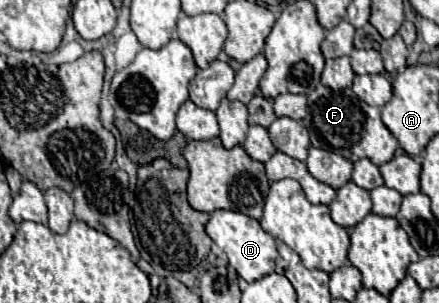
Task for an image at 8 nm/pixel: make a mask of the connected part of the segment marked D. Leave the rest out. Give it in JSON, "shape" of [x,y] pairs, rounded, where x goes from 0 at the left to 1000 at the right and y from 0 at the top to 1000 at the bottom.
{"shape":[[[490,693],[472,733],[472,772],[476,785],[517,838],[522,871],[540,891],[540,904],[563,924],[581,931],[626,891],[626,851],[631,851],[631,818],[626,792],[595,752],[595,739],[549,700],[526,700],[526,693]]]}

